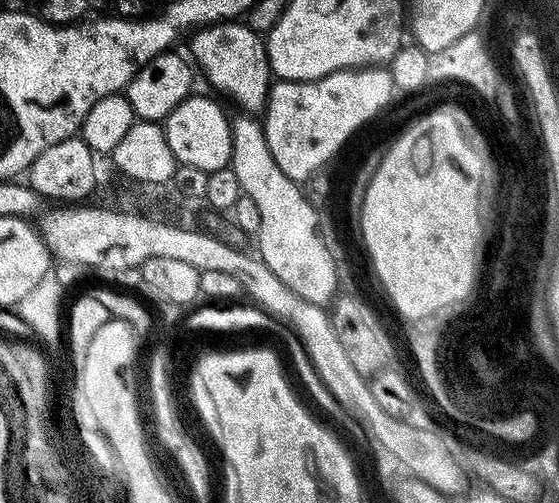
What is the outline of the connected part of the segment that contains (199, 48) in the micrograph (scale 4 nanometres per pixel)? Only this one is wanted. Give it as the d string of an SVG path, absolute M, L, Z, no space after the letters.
M220 21L195 30L190 36L187 52L201 69L207 81L218 91L224 91L241 112L252 116L267 108L272 86L267 46L263 38L242 21Z

